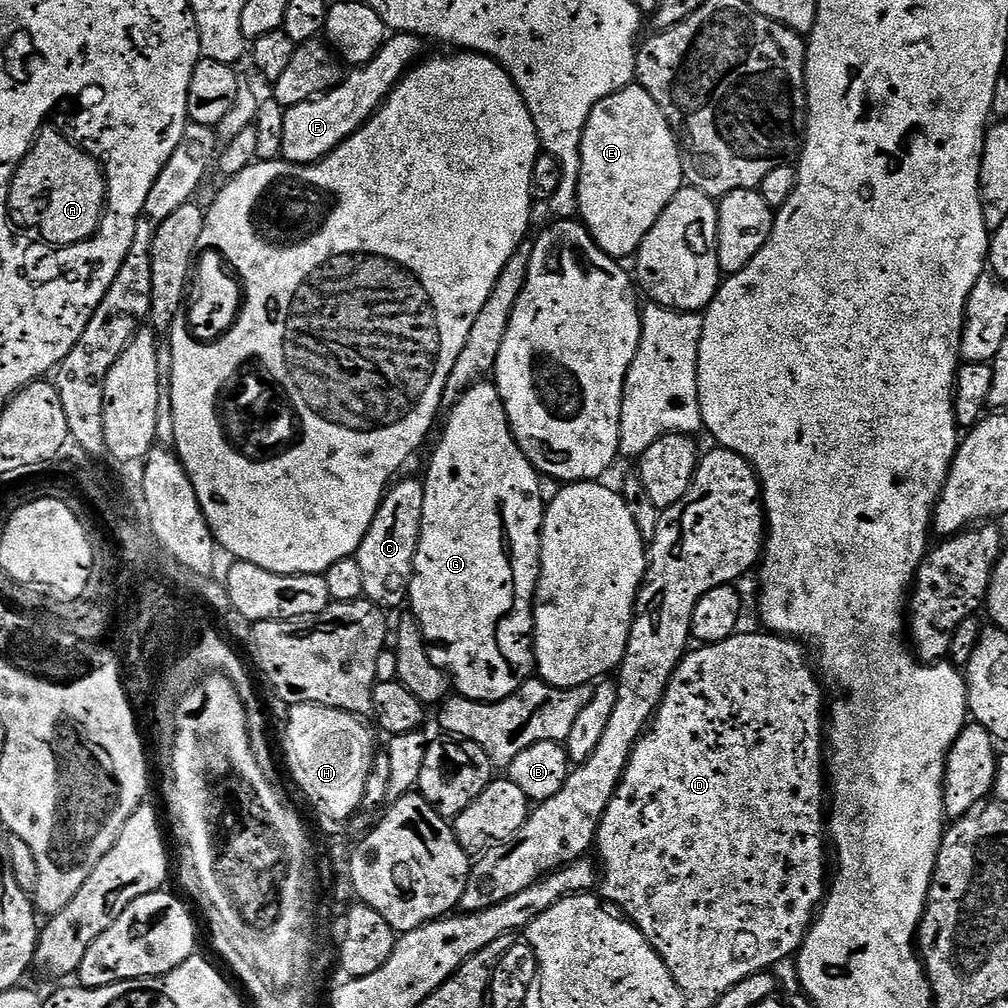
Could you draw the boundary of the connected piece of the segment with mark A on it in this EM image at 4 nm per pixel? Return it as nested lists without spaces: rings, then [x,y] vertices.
[[[51,126],[41,128],[32,148],[16,167],[15,178],[8,191],[8,205],[13,217],[21,225],[24,223],[28,228],[37,228],[49,246],[82,243],[95,236],[100,219],[104,217],[108,198],[108,182],[100,161],[91,152],[85,152],[79,143],[69,140],[62,133],[55,132]]]

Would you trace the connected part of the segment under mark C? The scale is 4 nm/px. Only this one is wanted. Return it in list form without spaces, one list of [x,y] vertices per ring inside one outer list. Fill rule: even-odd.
[[[397,479],[385,491],[384,499],[380,501],[380,505],[376,511],[376,517],[372,519],[370,530],[366,530],[366,538],[362,538],[360,549],[355,554],[358,567],[362,569],[364,596],[368,601],[376,604],[377,607],[383,610],[405,607],[408,599],[408,591],[410,590],[410,582],[412,581],[414,558],[416,557],[418,542],[420,541],[420,531],[422,530],[423,479],[399,480]]]

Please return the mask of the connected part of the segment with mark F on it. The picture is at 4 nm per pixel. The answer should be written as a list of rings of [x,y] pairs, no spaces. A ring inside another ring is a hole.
[[[389,35],[377,56],[368,64],[353,67],[336,88],[287,109],[282,126],[283,159],[290,164],[314,164],[323,156],[329,156],[346,137],[368,123],[393,88],[403,80],[404,73],[421,59],[420,44],[422,40],[418,36]]]

